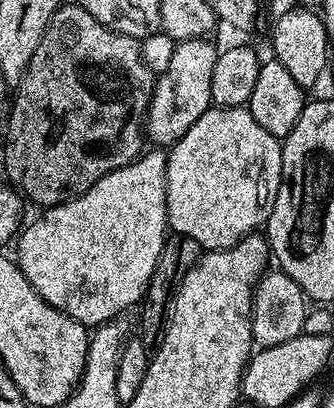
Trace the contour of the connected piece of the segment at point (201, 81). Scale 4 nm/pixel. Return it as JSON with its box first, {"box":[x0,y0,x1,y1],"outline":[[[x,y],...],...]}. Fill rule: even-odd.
{"box":[145,39,219,146],"outline":[[[212,39],[203,40],[183,40],[177,44],[175,54],[171,56],[171,66],[167,66],[165,72],[160,73],[156,77],[153,86],[153,97],[149,103],[149,115],[145,118],[145,132],[154,140],[157,146],[172,146],[177,143],[179,138],[183,138],[183,134],[187,134],[187,130],[191,130],[191,126],[195,126],[195,122],[199,122],[199,118],[213,104],[211,98],[211,70],[217,61],[219,51],[218,45],[213,45]]]}

